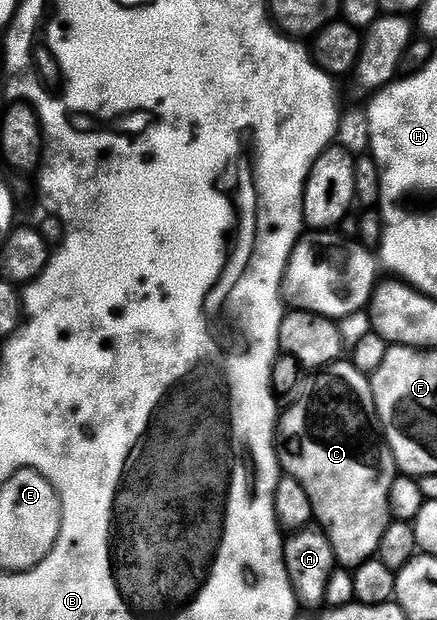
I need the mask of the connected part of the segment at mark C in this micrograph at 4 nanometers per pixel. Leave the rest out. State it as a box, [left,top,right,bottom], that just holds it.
[278,362,398,570]

